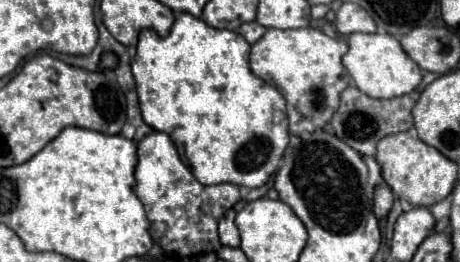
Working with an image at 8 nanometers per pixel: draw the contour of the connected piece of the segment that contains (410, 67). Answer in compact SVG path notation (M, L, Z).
M352 33L348 37L348 53L342 57L344 67L348 69L348 73L352 75L352 79L356 81L358 89L364 91L370 97L376 99L392 99L392 97L400 97L406 95L410 91L414 91L420 81L422 81L422 71L420 67L416 67L416 63L412 63L412 59L408 59L408 55L404 55L404 49L400 47L400 41L394 35L388 33Z

